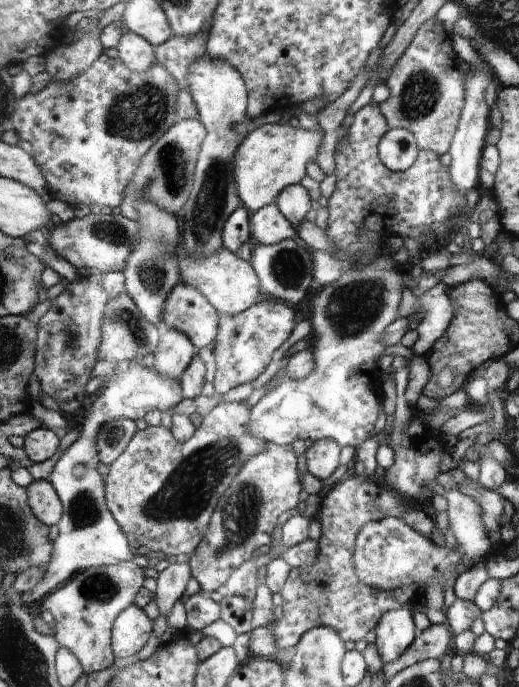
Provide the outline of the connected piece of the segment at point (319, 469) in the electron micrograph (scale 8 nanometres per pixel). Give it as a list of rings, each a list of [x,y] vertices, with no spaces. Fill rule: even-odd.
[[[315,440],[304,454],[307,458],[307,471],[325,483],[337,479],[340,466],[338,452],[340,448],[335,440]]]

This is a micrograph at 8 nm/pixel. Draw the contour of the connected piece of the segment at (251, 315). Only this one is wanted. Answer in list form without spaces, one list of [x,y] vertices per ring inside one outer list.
[[[276,299],[260,302],[238,315],[219,316],[219,334],[214,344],[216,373],[213,380],[215,392],[226,394],[230,388],[258,378],[270,364],[272,354],[290,336],[296,320],[294,310]]]

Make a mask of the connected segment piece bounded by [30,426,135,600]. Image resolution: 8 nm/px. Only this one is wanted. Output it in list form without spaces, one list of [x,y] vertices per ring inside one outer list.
[[[84,426],[82,434],[79,434],[70,446],[67,446],[64,454],[56,461],[49,480],[55,487],[60,500],[63,503],[63,516],[58,526],[58,538],[56,538],[56,560],[48,564],[44,578],[38,582],[36,588],[32,588],[30,596],[34,600],[40,600],[44,594],[54,590],[58,584],[66,582],[72,574],[78,570],[87,570],[90,567],[99,567],[102,564],[115,565],[127,560],[135,560],[128,536],[111,510],[108,510],[106,498],[106,482],[101,476],[98,452],[92,448],[92,428]]]

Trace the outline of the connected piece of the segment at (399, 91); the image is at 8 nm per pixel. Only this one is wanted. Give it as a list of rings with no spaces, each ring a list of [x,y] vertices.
[[[430,20],[418,28],[410,46],[390,70],[385,82],[390,97],[379,108],[392,129],[406,129],[414,135],[418,149],[442,155],[451,148],[466,104],[460,59],[452,50],[452,40],[444,32],[443,22]]]

